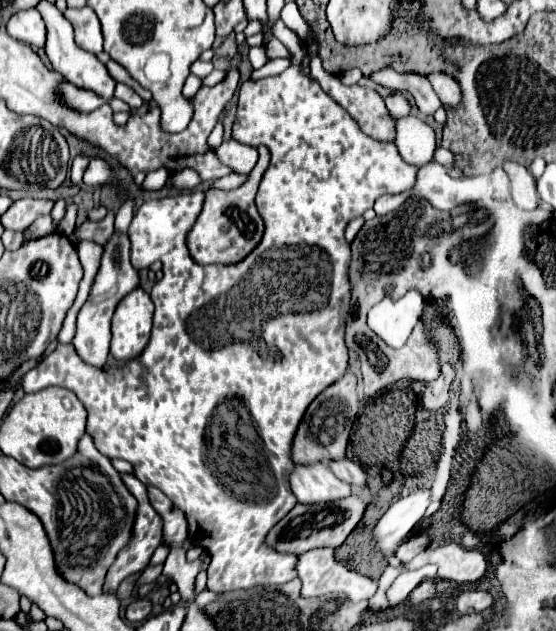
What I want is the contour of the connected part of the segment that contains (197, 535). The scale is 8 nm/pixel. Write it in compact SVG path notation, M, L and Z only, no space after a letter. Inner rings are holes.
M292 64L280 76L262 78L258 82L246 80L242 84L232 136L242 144L250 144L250 146L264 144L264 146L268 146L268 150L272 154L270 166L264 172L260 188L258 188L258 194L256 194L256 206L258 206L258 212L260 212L260 216L262 216L262 220L266 224L266 234L264 234L262 242L254 248L250 258L244 258L240 264L234 264L234 266L214 266L214 264L212 266L200 266L200 264L196 264L192 260L190 252L188 252L188 246L186 246L186 235L196 218L198 218L198 214L202 212L202 204L204 204L205 199L204 192L186 192L180 193L178 196L165 197L162 200L144 202L138 208L138 212L132 218L132 224L128 228L131 243L131 263L136 270L140 271L141 269L137 269L137 267L149 268L151 264L160 260L162 270L164 270L164 278L160 282L156 282L152 292L150 292L150 298L154 302L155 310L152 338L150 338L148 348L144 350L144 354L140 354L138 358L130 360L124 368L100 370L100 368L94 368L90 364L84 364L84 360L76 354L76 348L72 344L68 344L68 346L58 344L56 350L52 354L48 354L22 380L22 388L24 388L26 394L44 390L48 386L60 386L60 388L72 390L88 410L88 432L92 434L94 444L98 446L98 450L102 450L102 454L108 454L110 458L122 458L122 460L128 460L130 464L134 464L136 478L134 478L134 474L122 474L122 478L130 486L130 492L138 498L138 510L132 527L130 546L126 546L126 550L122 550L122 554L118 554L118 562L114 562L114 566L110 568L110 574L106 578L106 588L110 592L116 592L116 588L120 586L120 582L124 578L128 578L128 576L132 576L136 572L142 572L150 564L150 558L152 558L154 551L162 542L162 516L158 516L158 512L150 506L148 486L160 488L178 508L182 508L182 512L186 514L186 520L188 520L188 536L190 536L190 540L194 540L192 544L204 548L210 554L212 560L210 560L210 566L208 566L208 590L212 590L212 592L230 592L230 590L254 588L254 586L278 586L278 584L286 584L286 582L296 578L298 556L280 554L274 548L270 548L266 544L266 534L298 504L298 500L294 498L294 492L290 492L290 482L288 482L288 476L294 470L292 440L294 440L294 434L298 430L298 424L300 424L306 408L310 406L310 402L324 388L328 388L330 384L340 380L344 376L344 372L346 372L346 366L348 366L348 348L344 344L344 328L346 328L348 312L350 312L352 286L350 286L350 278L348 278L350 244L344 238L344 228L352 218L358 218L368 208L372 208L376 198L380 198L382 194L406 192L416 182L418 166L412 166L412 164L404 162L402 156L398 154L398 148L392 142L378 142L378 140L372 140L370 136L364 136L362 130L358 128L356 120L346 110L342 110L340 104L336 104L320 88L320 84L314 78L302 74L298 64Z

